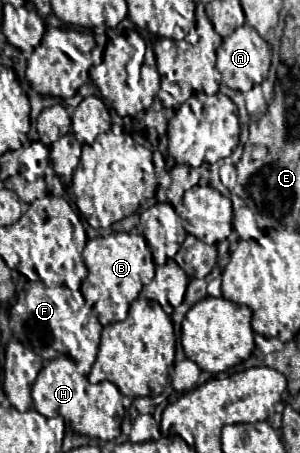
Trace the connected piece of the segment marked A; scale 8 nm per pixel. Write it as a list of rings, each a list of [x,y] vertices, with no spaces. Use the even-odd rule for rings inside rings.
[[[250,25],[238,27],[218,47],[216,67],[218,67],[220,75],[222,75],[221,84],[228,85],[230,89],[236,89],[236,91],[242,91],[242,93],[250,91],[254,83],[262,83],[268,77],[270,55],[272,55],[270,53],[270,45]]]

